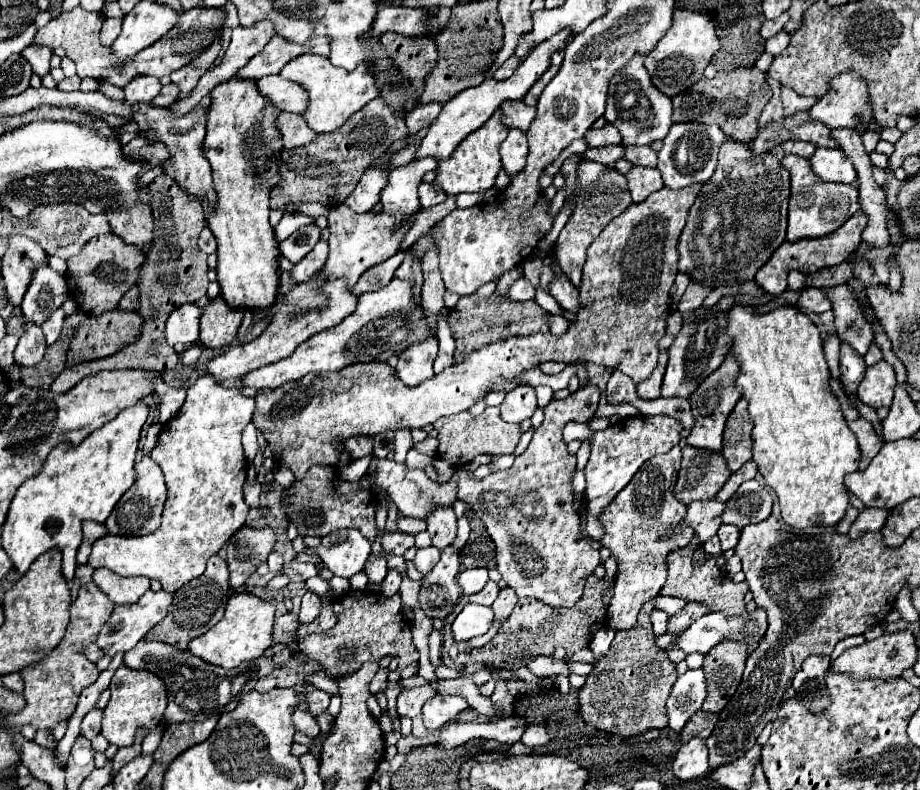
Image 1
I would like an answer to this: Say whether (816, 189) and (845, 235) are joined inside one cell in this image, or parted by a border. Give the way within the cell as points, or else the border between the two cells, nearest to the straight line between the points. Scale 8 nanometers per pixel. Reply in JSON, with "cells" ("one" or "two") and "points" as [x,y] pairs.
{"cells":"two","points":[[786,240],[795,242],[799,241],[799,239],[814,239],[830,235],[860,210]]}

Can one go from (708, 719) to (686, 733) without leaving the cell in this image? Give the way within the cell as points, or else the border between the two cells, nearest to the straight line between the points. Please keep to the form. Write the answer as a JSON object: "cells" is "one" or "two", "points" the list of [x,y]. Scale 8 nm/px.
{"cells":"one","points":[[698,727]]}

